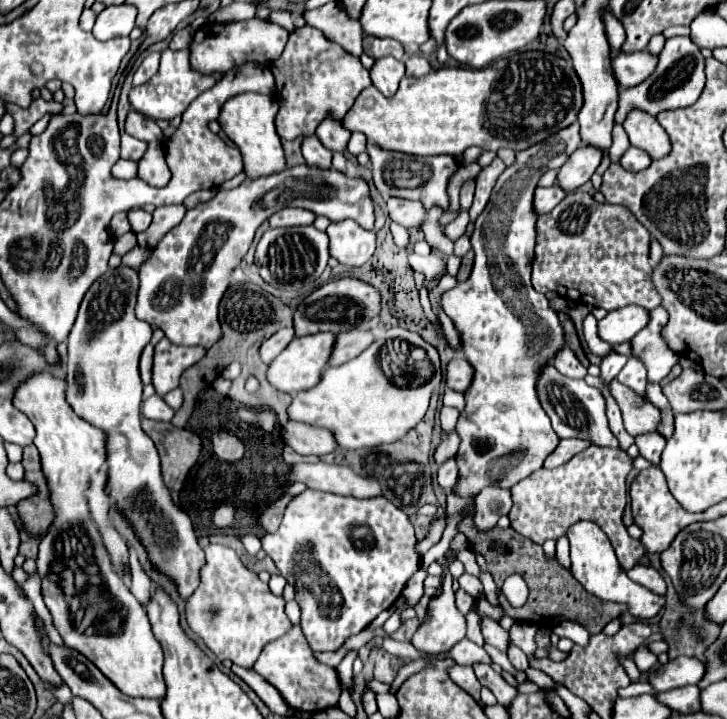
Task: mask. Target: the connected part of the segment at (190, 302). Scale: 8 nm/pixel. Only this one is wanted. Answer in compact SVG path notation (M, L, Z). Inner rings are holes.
M294 166L284 174L244 180L238 188L220 190L212 200L186 210L184 220L166 232L152 248L148 260L138 268L140 286L136 316L162 328L172 344L202 346L210 350L222 338L218 306L230 286L232 272L244 260L260 224L288 206L306 208L334 222L352 218L362 228L374 230L374 206L368 184L362 178L348 178L336 170Z

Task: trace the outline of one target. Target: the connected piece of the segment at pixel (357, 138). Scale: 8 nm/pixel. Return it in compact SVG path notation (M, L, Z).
M355 132L351 135L347 149L352 155L357 157L360 153L366 151L366 142L364 134Z

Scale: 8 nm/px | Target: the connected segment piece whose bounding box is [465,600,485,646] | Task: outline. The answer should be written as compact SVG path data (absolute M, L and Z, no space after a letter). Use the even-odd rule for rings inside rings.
M475 600L475 604L473 608L465 616L466 623L467 623L466 638L468 638L469 640L472 640L479 646L483 646L485 642L481 634L480 614L478 612L477 605L478 605L478 600Z

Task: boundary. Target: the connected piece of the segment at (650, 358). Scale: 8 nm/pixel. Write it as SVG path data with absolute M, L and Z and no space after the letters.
M658 306L648 314L650 314L648 326L642 328L630 340L630 346L632 346L632 356L642 360L642 364L646 366L648 382L660 382L678 362L678 356L672 354L672 350L668 350L668 346L664 346L664 340L660 338L660 326L668 322L668 312Z

